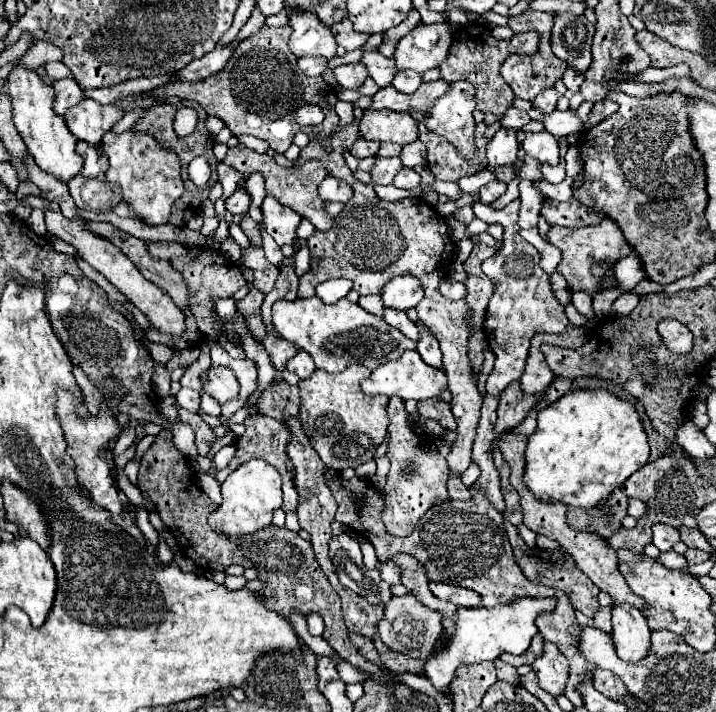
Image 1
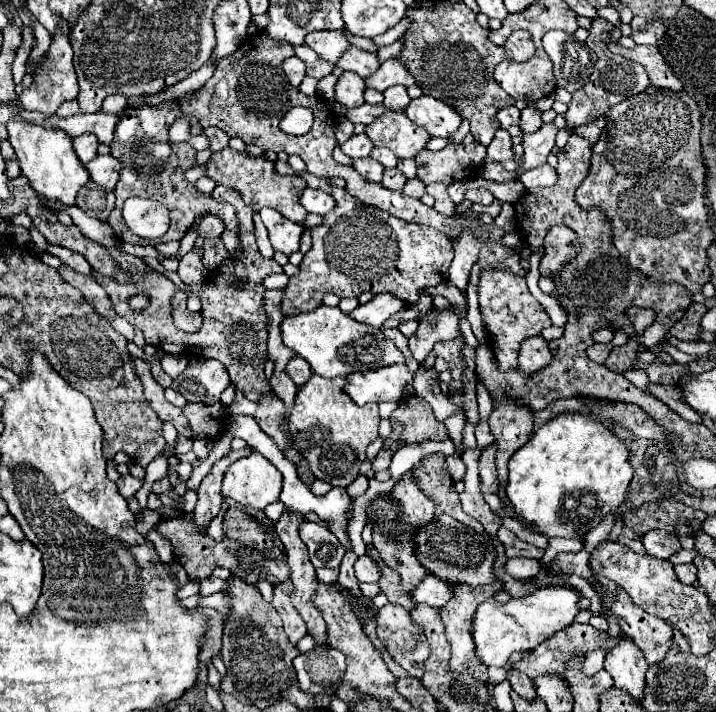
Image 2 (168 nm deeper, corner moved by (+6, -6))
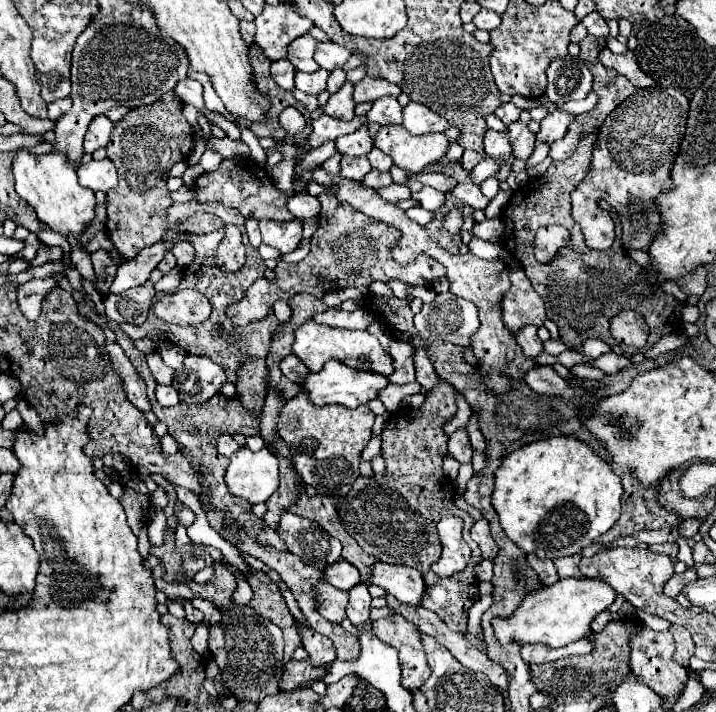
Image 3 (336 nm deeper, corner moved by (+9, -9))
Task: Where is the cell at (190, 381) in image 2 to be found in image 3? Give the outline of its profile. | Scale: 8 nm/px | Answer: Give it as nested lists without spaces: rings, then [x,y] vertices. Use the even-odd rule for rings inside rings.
[[[187,354],[183,366],[175,372],[173,388],[179,392],[181,402],[197,404],[219,394],[225,382],[223,368],[211,358]]]

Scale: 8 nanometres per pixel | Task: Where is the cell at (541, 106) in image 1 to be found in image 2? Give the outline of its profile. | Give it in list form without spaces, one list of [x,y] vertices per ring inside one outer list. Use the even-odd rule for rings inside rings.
[[[526,105],[522,109],[522,117],[520,117],[520,127],[524,129],[524,133],[534,133],[542,127],[542,111],[538,111],[532,105]]]

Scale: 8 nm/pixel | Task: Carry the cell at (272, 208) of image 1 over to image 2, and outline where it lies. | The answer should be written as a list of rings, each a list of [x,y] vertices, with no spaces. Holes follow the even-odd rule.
[[[264,207],[260,211],[260,217],[262,217],[262,223],[268,229],[268,237],[270,237],[274,251],[282,251],[286,255],[298,251],[300,235],[304,231],[302,225],[292,223],[290,219],[282,217],[276,209],[270,209],[270,207]]]

